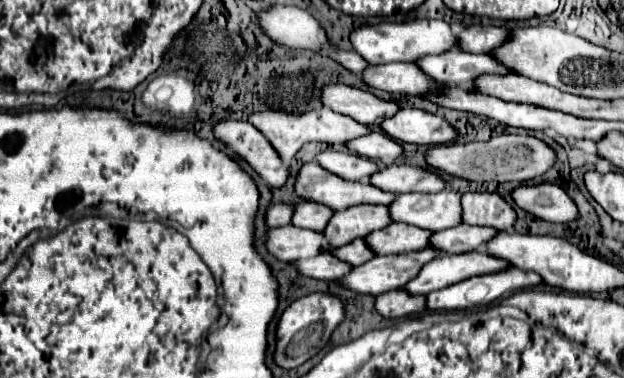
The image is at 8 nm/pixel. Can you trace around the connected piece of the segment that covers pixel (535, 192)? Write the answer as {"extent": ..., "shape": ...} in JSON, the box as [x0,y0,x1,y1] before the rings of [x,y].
{"extent":[513,184,577,224],"shape":[[[533,184],[533,186],[519,186],[513,190],[513,200],[519,208],[541,218],[545,222],[567,224],[577,218],[577,204],[559,184]]]}

